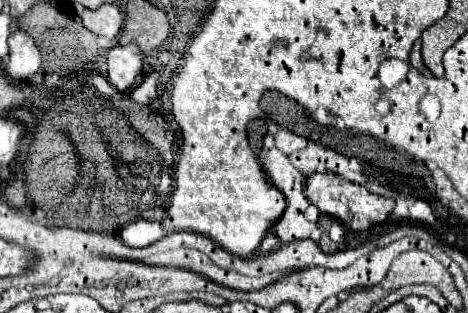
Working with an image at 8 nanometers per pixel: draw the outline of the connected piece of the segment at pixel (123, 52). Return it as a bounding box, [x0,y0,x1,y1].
[107,43,143,91]

